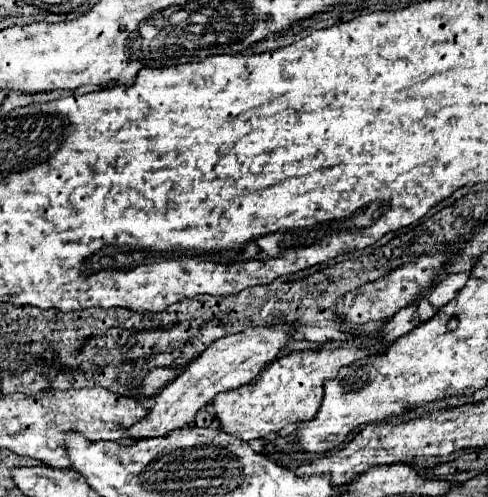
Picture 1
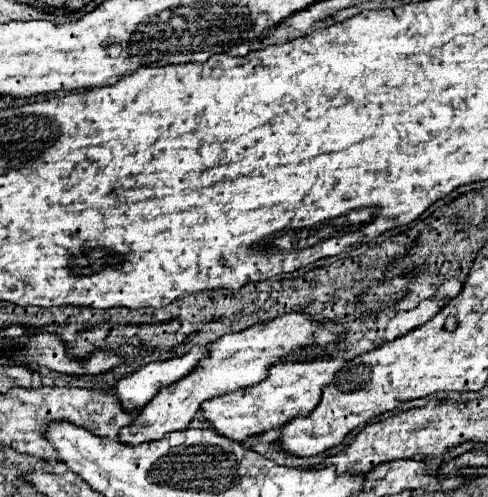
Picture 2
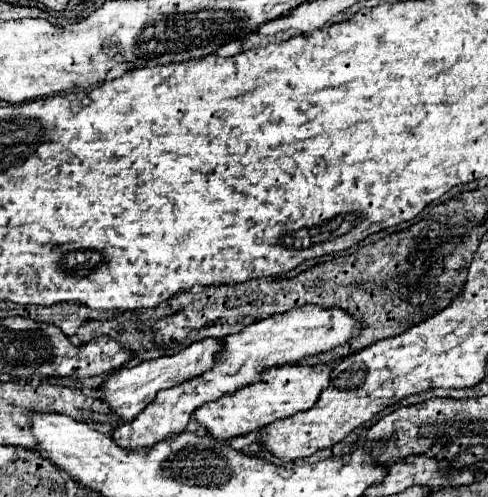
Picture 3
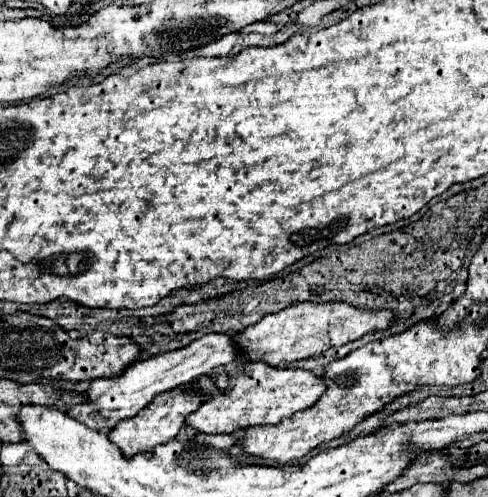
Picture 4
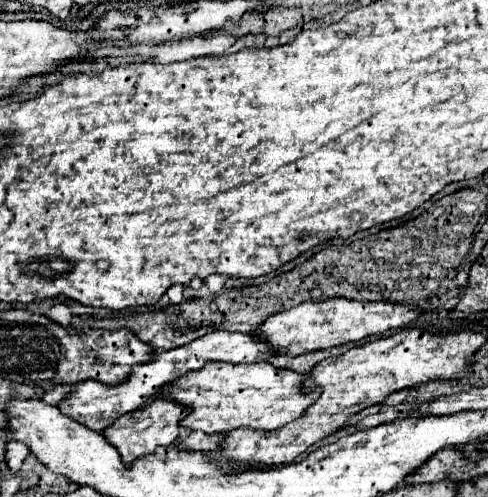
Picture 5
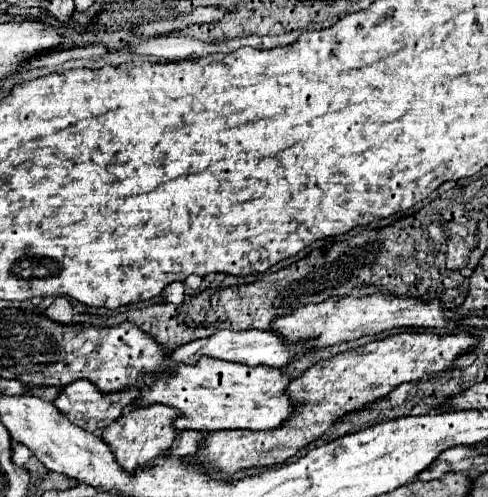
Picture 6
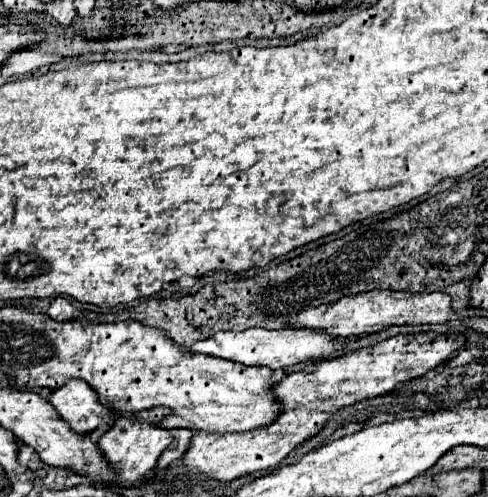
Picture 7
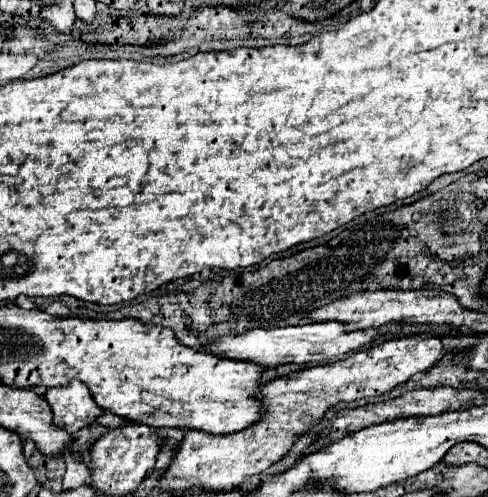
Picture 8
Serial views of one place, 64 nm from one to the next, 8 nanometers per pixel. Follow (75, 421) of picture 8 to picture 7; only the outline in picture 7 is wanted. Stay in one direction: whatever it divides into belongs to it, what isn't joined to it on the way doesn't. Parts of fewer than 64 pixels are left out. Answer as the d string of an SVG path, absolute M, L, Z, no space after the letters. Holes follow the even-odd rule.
M68 380L62 388L52 392L50 402L76 432L92 432L102 422L114 420L114 410L100 404L98 396L84 380Z

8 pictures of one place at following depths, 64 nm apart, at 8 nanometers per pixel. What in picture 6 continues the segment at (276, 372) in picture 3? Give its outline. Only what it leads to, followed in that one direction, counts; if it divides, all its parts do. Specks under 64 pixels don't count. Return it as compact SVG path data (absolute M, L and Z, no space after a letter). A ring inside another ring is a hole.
M204 356L196 366L180 364L176 372L160 374L152 388L142 388L140 402L134 406L168 404L178 408L182 412L182 416L174 420L178 430L274 430L286 422L300 404L286 394L290 380L292 378L280 368L248 368L244 364L228 364L226 360Z

